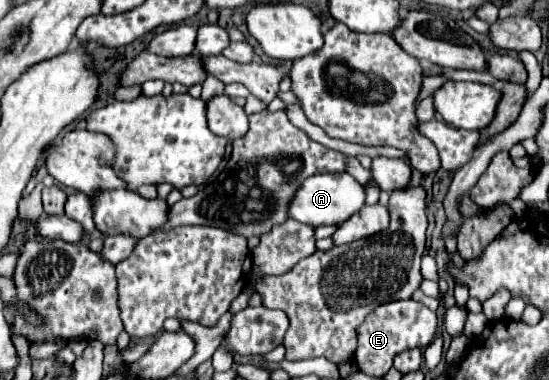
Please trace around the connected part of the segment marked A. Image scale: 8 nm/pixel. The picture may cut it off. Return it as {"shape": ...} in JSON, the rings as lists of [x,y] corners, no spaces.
{"shape":[[[322,173],[308,177],[296,195],[290,199],[288,217],[300,223],[320,227],[320,225],[340,225],[350,215],[354,215],[364,205],[364,187],[348,173]]]}

